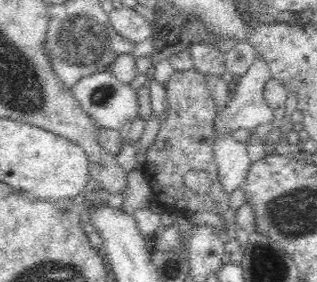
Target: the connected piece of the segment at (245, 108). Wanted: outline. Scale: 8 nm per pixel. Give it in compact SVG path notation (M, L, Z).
M261 51L255 53L253 63L249 65L243 79L237 81L233 89L231 105L225 111L227 121L233 129L253 129L265 121L273 121L273 107L265 99L265 83L271 77L269 63Z

